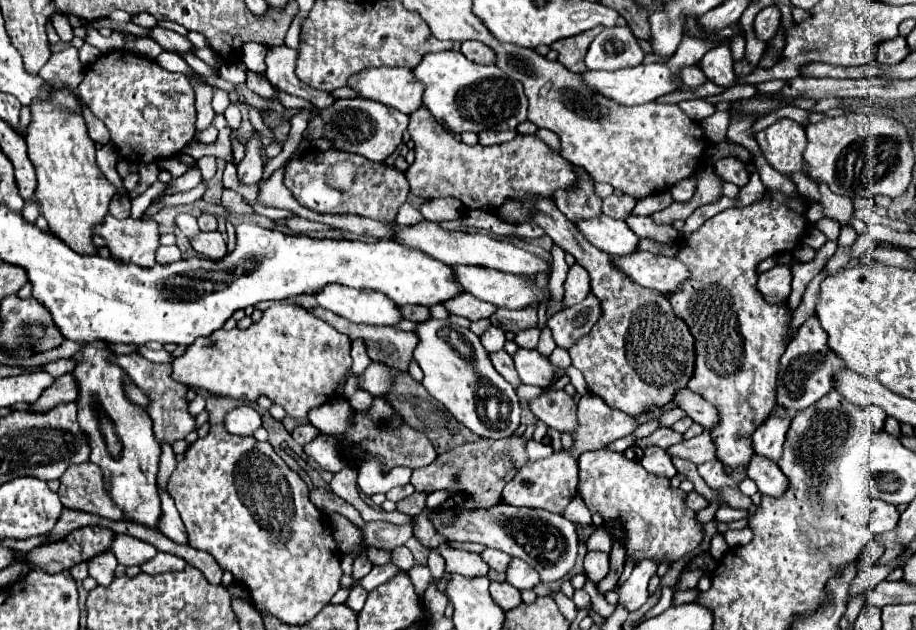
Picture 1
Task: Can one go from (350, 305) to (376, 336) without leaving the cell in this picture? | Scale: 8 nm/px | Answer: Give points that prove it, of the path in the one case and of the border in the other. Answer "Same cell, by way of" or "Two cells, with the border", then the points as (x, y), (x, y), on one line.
Two cells, with the border (317, 306), (337, 313), (340, 317), (345, 317), (354, 323), (393, 326)

